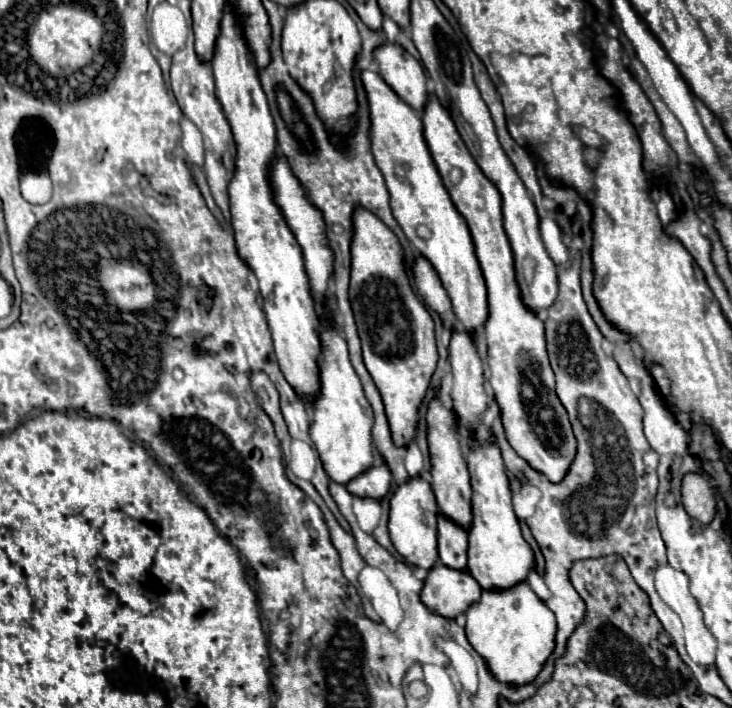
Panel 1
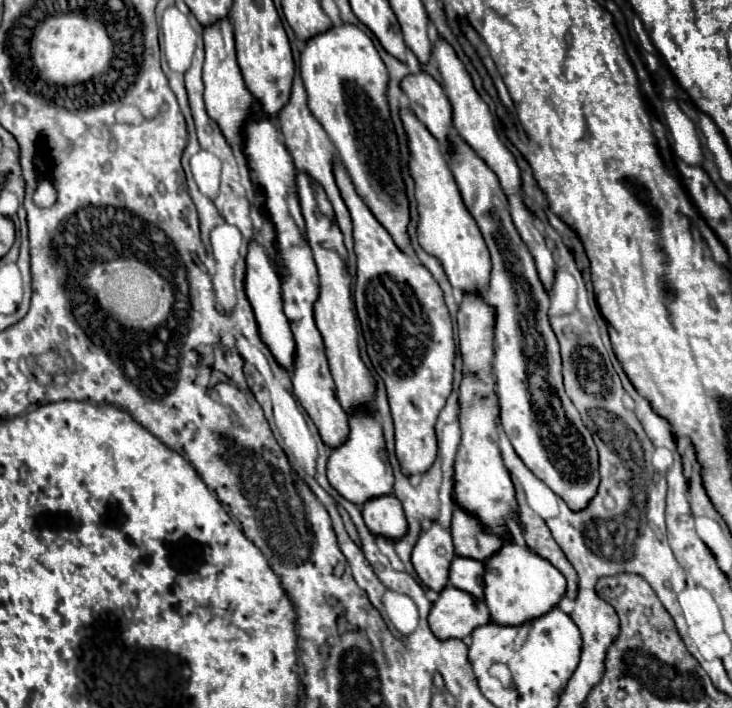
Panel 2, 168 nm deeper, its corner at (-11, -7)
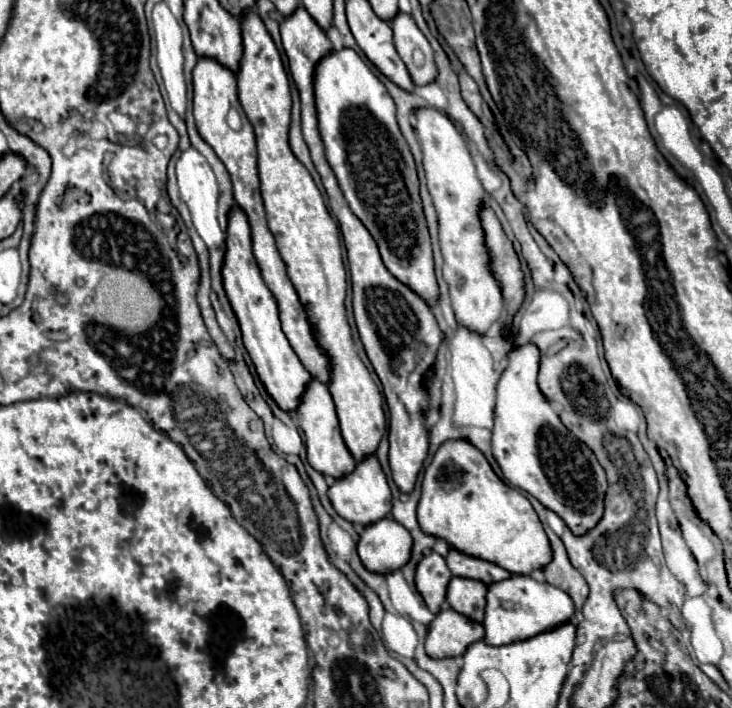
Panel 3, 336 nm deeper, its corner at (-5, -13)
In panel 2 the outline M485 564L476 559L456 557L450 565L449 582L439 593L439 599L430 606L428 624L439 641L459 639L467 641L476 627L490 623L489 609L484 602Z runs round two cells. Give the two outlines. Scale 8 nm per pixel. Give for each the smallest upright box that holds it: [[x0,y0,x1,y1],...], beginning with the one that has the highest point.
[[448,556,484,601],[428,585,490,641]]

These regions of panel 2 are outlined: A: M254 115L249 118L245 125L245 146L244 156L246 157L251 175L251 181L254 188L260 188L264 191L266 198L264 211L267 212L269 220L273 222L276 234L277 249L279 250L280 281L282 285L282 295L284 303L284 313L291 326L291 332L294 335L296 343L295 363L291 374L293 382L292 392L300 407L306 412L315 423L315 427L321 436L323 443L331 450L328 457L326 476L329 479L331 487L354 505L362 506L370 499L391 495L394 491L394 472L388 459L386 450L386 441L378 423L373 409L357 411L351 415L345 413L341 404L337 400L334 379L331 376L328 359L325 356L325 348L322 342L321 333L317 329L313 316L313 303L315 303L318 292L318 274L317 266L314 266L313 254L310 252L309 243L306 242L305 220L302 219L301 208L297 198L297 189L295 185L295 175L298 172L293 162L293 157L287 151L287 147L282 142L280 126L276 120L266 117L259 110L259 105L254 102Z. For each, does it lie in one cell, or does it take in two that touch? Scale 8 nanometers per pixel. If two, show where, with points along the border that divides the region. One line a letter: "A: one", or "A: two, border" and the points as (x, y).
A: two, border (348, 415), (348, 436), (339, 446), (332, 450)

